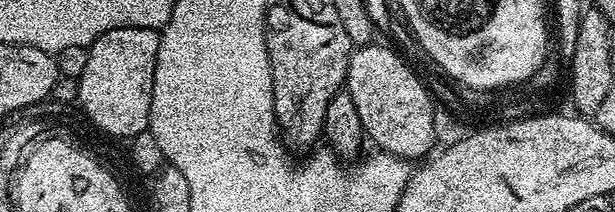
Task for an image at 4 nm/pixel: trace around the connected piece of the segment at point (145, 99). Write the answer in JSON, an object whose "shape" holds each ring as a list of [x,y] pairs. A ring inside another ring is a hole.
{"shape":[[[116,29],[99,35],[88,46],[87,67],[83,67],[81,77],[76,78],[78,85],[77,101],[89,121],[97,129],[102,129],[109,137],[132,139],[149,128],[151,95],[155,79],[155,63],[159,55],[161,34],[155,29]]]}

